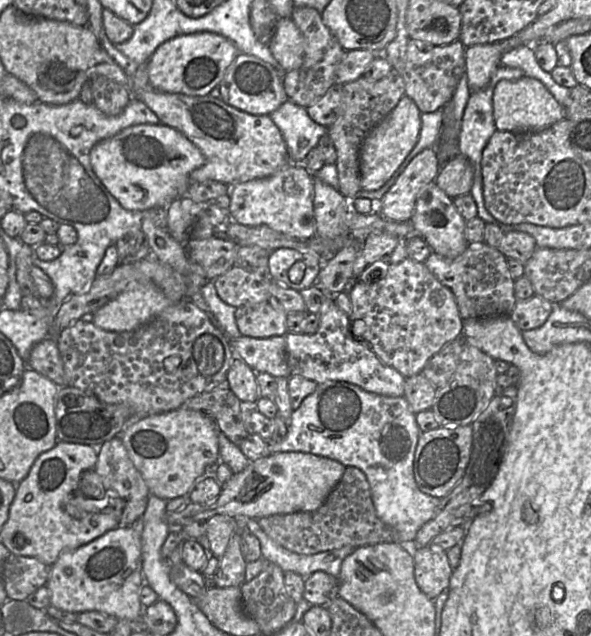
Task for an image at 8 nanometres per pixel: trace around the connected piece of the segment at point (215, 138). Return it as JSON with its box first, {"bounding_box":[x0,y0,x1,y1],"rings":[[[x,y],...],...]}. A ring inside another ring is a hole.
{"bounding_box":[135,87,290,186],"rings":[[[151,87],[135,98],[145,103],[161,124],[181,132],[203,154],[205,162],[190,174],[191,184],[215,180],[233,186],[268,177],[290,163],[282,133],[270,115],[252,115],[210,95],[188,96],[161,92]]]}

